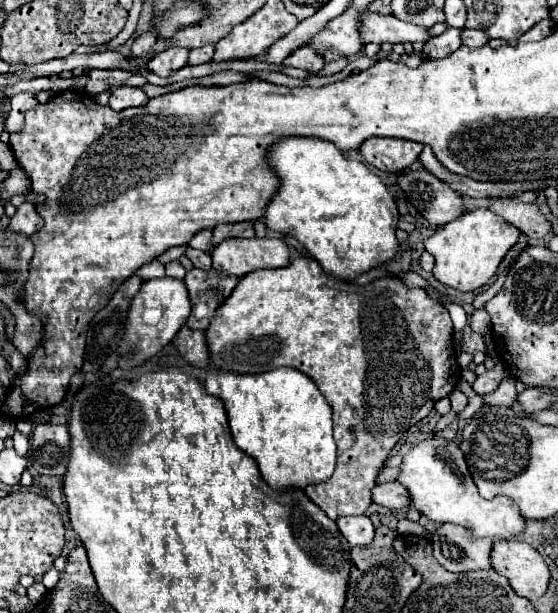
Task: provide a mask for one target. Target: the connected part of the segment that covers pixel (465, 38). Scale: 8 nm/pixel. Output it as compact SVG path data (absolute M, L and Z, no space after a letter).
M463 28L461 30L461 42L465 46L473 46L473 48L479 48L479 46L485 46L487 44L487 34L481 32L481 30L469 30L469 28Z

